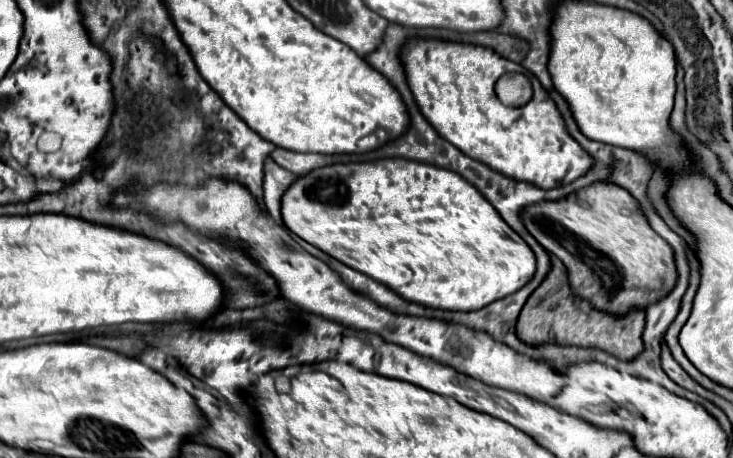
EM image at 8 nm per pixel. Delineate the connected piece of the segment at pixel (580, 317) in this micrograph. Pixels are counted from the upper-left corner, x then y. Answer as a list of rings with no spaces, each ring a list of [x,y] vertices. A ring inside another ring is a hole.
[[[551,256],[551,270],[545,280],[537,286],[537,290],[525,302],[517,332],[519,338],[527,344],[539,342],[559,342],[559,344],[575,344],[585,348],[601,348],[609,354],[615,354],[621,360],[631,360],[643,350],[643,326],[645,326],[645,312],[641,308],[633,308],[625,316],[613,316],[609,312],[595,310],[587,300],[579,298],[567,278],[567,268],[561,264],[559,258]]]

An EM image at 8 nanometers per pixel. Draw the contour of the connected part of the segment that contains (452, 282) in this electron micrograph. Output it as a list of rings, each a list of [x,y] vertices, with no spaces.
[[[385,158],[385,160],[361,162],[361,164],[331,164],[331,166],[323,166],[323,168],[307,172],[307,174],[301,174],[281,196],[281,218],[283,218],[283,224],[293,234],[297,234],[301,240],[313,244],[315,248],[319,248],[325,254],[337,258],[339,262],[351,266],[353,270],[359,270],[359,272],[371,276],[373,280],[389,286],[399,296],[407,298],[411,302],[423,304],[423,306],[431,306],[431,308],[447,308],[447,310],[455,308],[455,310],[465,310],[465,312],[475,310],[475,308],[483,308],[483,304],[491,304],[491,300],[501,300],[503,296],[517,292],[535,274],[535,254],[531,252],[531,248],[527,248],[527,244],[521,240],[521,236],[515,236],[515,232],[495,212],[495,208],[491,208],[491,204],[487,204],[487,200],[483,200],[483,196],[479,196],[479,190],[475,190],[473,184],[467,184],[467,180],[463,180],[459,174],[455,174],[451,170],[423,164],[423,162],[415,162],[415,160]]]

